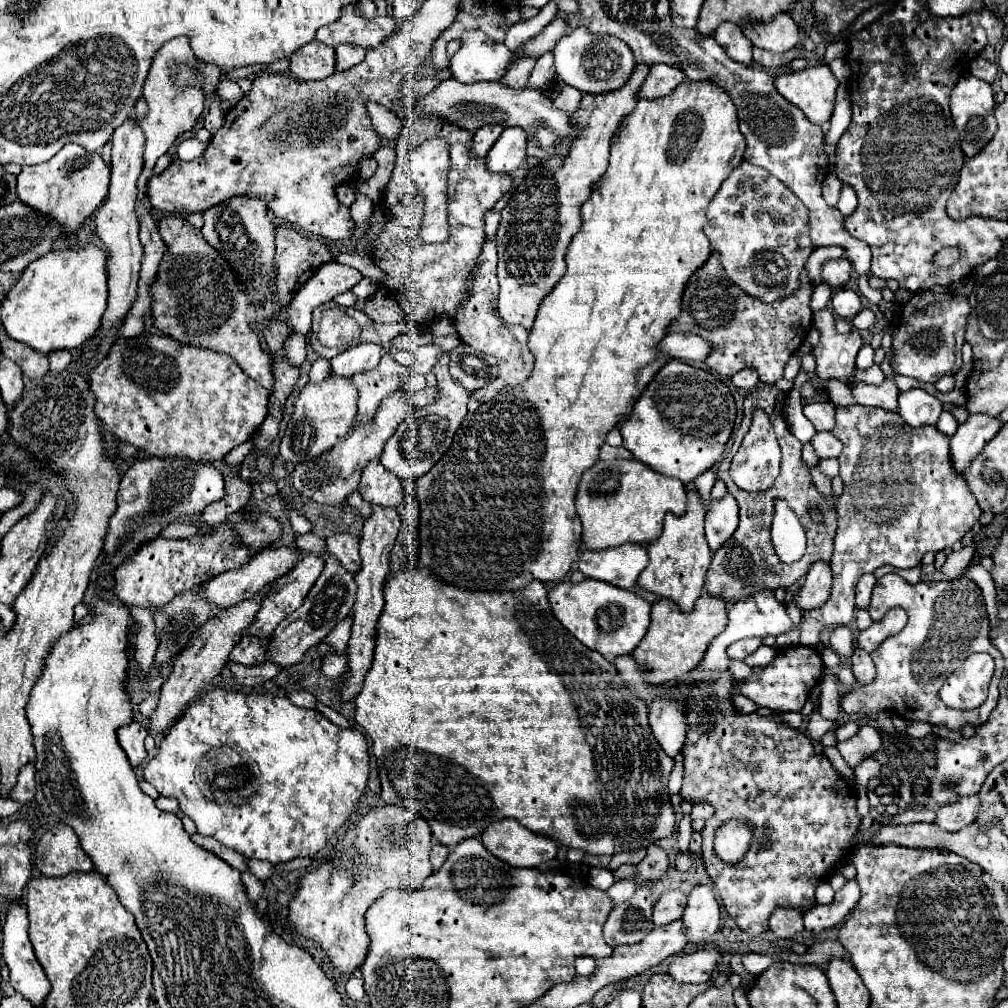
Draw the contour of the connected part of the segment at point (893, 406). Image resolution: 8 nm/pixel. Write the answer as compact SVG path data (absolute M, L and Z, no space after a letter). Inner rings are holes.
M884 381L882 385L868 385L868 383L854 383L852 397L860 405L868 407L882 407L888 411L898 411L898 387L892 381Z

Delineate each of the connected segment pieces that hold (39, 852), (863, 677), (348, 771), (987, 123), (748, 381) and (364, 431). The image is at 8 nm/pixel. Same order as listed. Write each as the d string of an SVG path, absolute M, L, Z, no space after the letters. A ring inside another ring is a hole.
M56 823L36 845L34 865L42 875L64 877L72 871L92 871L92 859L82 851L72 827Z
M856 647L854 655L852 655L852 671L854 671L858 683L862 683L862 685L872 683L876 677L876 667L874 667L874 661L870 659L870 653Z
M216 687L216 689L200 695L194 703L190 703L184 709L184 713L178 717L178 721L170 727L168 735L162 739L162 743L158 747L158 755L152 761L148 761L144 773L146 773L146 781L150 785L154 785L160 795L172 795L180 801L180 809L196 823L200 835L214 837L222 845L226 845L250 859L286 863L294 857L308 857L308 855L312 857L326 847L326 843L334 837L334 833L348 821L348 817L358 807L360 797L364 795L364 789L366 789L370 765L368 765L368 743L358 729L340 729L334 723L330 723L320 711L296 707L288 697L276 697L272 693L264 693L264 695L242 693L242 691L230 691L224 687Z
M964 75L956 87L952 89L952 95L950 95L950 109L952 109L952 119L954 119L954 125L960 133L960 147L964 151L966 157L972 157L976 155L996 133L996 119L994 119L994 91L992 87L974 77L974 75Z
M742 369L736 375L732 375L732 383L740 389L752 391L760 383L760 379L758 379L758 373L754 369Z
M396 391L396 395L390 395L390 401L386 399L380 409L378 415L374 419L374 423L370 427L352 427L352 431L348 433L348 437L344 441L340 441L332 451L320 455L318 459L312 459L308 463L302 463L294 469L292 473L292 485L294 489L320 503L320 505L338 505L342 501L346 501L346 497L358 489L360 483L360 475L364 471L364 467L368 465L368 461L372 461L374 457L382 455L384 443L392 437L392 433L396 431L396 425L414 411L412 405L408 405L408 397L404 391Z

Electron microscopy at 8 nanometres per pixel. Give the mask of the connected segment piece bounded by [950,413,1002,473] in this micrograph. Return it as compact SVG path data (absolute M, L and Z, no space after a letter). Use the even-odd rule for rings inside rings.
M982 413L970 415L950 441L950 455L954 467L962 473L970 465L970 461L984 449L984 445L1000 431L1000 427L1000 417L990 417Z

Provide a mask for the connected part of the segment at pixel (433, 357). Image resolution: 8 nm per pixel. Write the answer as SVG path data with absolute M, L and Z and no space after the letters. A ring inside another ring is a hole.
M422 345L422 347L418 347L414 352L415 361L412 369L426 375L436 365L440 353L441 349L438 345Z

